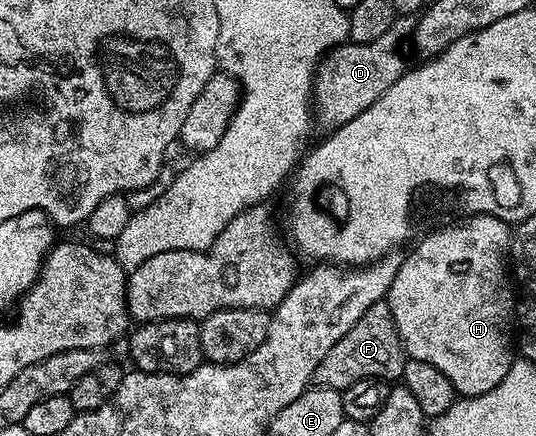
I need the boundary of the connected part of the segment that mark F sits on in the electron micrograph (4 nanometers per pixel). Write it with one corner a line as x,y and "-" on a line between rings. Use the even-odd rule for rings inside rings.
383,299
372,303
372,307
360,315
356,327
352,327
352,331
348,331
348,335
344,335
344,339
340,339
340,343
336,343
328,355
324,355
320,367
316,367
312,381
314,385
339,391
352,387
352,383
360,383
360,379
373,377
394,383
401,378
407,360
406,349
394,326
390,305

